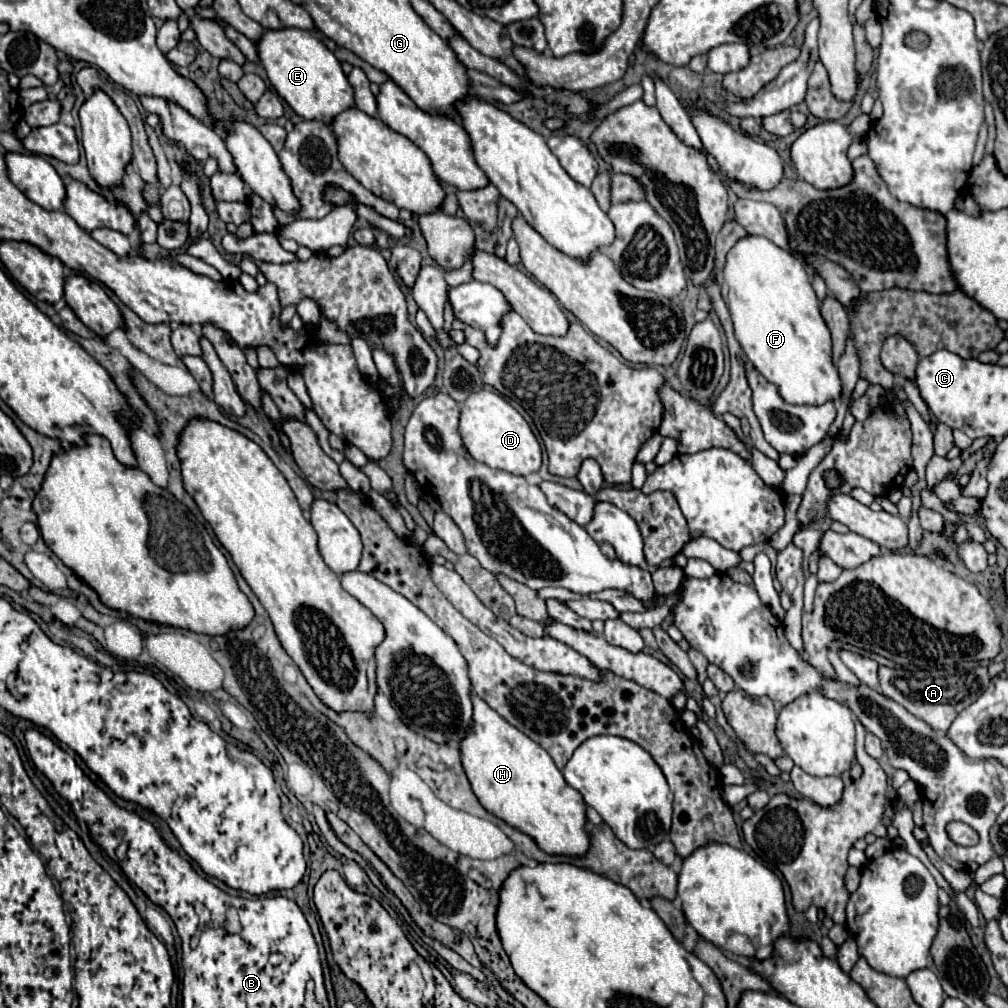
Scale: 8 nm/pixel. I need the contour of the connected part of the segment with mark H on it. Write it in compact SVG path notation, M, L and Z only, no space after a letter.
M471 694L471 700L473 728L471 736L461 744L461 760L483 808L531 836L547 854L585 856L587 848L591 848L591 834L587 830L587 804L583 796L567 786L561 770L539 744L503 720L477 694Z

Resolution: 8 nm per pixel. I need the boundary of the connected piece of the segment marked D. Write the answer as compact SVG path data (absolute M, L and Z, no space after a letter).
M483 388L467 396L459 416L459 436L467 452L477 462L483 462L491 468L499 468L517 476L527 476L541 468L541 446L529 424L509 402L491 390Z

